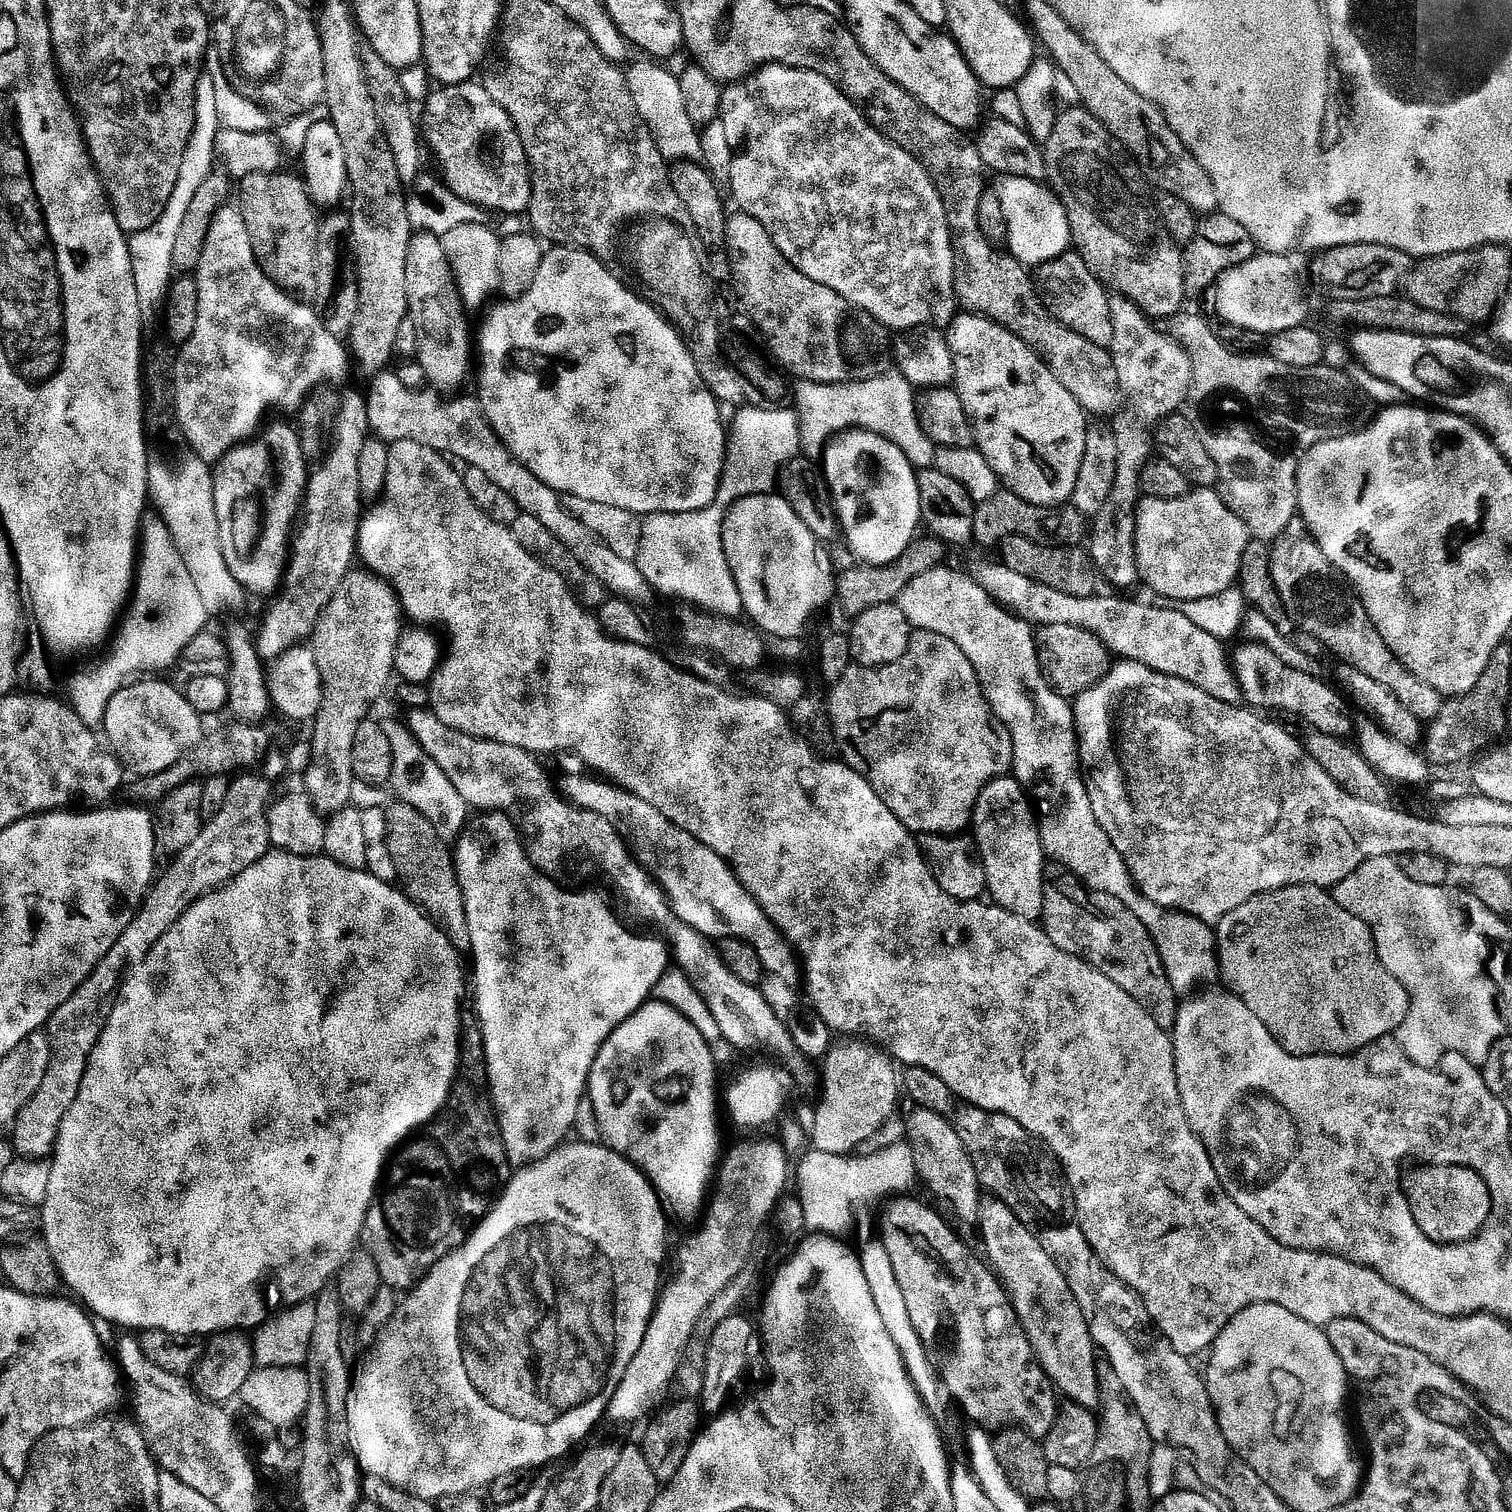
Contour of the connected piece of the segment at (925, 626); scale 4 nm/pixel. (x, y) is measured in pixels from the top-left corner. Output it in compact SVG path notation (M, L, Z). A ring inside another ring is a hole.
M946 567L931 569L917 578L920 581L920 632L937 639L952 641L966 654L979 678L984 702L991 706L994 714L999 713L1002 694L1014 695L1024 676L1039 661L1038 640L1034 628L997 604L965 571L958 572Z

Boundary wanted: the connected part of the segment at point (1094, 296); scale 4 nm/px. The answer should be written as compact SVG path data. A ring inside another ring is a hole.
M1065 254L1056 257L1050 264L1052 284L1057 292L1048 292L1043 303L1050 306L1050 315L1065 327L1074 330L1074 334L1082 334L1090 342L1111 349L1114 342L1114 322L1110 314L1109 291L1100 283L1096 273L1088 266L1087 259Z

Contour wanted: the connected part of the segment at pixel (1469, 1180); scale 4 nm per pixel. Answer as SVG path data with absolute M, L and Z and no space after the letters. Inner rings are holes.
M1423 1167L1421 1171L1414 1170L1405 1175L1402 1187L1416 1225L1428 1240L1441 1246L1457 1246L1477 1239L1487 1227L1494 1210L1491 1192L1483 1178L1472 1169L1439 1168L1436 1177L1435 1168Z

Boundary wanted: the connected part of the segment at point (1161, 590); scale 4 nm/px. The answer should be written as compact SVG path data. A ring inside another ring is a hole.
M1193 489L1180 499L1141 499L1136 511L1135 552L1139 577L1160 597L1181 604L1197 601L1199 598L1213 597L1233 587L1242 568L1242 558L1252 542L1247 529L1241 528L1242 522L1233 511L1224 505L1217 489Z

